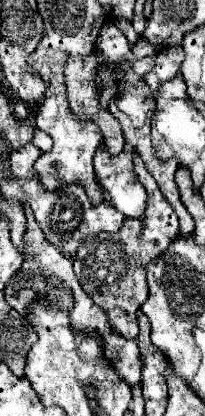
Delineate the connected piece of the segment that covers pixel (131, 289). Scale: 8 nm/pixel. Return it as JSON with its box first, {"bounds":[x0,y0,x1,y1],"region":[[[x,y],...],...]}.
{"bounds":[74,154,178,340],"region":[[[138,154],[134,158],[134,166],[138,180],[144,184],[148,192],[144,220],[126,220],[118,232],[118,238],[110,238],[110,234],[94,234],[92,238],[86,238],[86,242],[80,244],[80,250],[76,250],[74,258],[74,272],[84,292],[94,300],[94,304],[106,310],[108,324],[124,338],[132,340],[138,336],[136,310],[148,298],[148,286],[144,274],[146,266],[154,256],[160,256],[168,248],[172,238],[176,238],[178,234],[178,218],[172,206],[168,206],[166,198],[160,194],[156,180],[148,174]]]}

